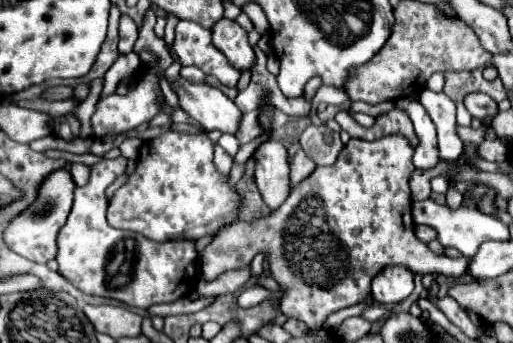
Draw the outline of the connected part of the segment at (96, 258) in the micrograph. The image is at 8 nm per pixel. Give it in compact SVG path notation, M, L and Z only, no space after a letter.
M116 157L112 161L98 161L90 167L90 181L74 189L74 205L66 225L58 235L58 273L74 287L88 295L110 297L132 307L148 309L158 303L172 303L184 297L198 277L198 253L192 241L164 241L152 243L134 231L120 231L106 223L106 187L124 173L128 159Z

